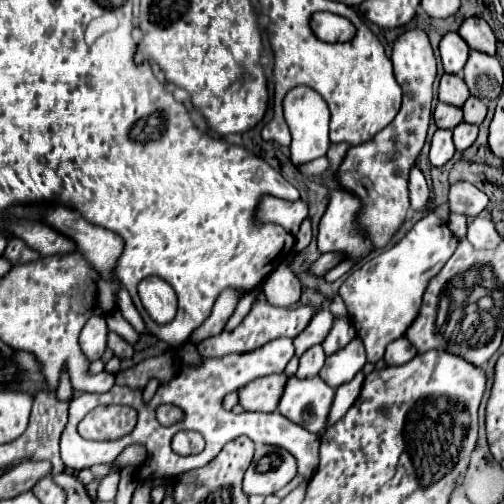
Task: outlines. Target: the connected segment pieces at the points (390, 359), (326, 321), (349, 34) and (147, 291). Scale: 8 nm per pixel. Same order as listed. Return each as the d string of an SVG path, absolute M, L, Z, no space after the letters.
M400 337L400 339L392 341L392 343L386 347L384 361L386 361L388 367L396 367L396 365L408 363L408 361L414 359L416 355L418 355L416 347L414 347L406 337Z
M320 307L314 317L310 319L310 323L306 325L306 329L294 337L294 347L296 347L296 355L300 357L306 349L310 349L312 345L318 345L324 341L324 337L328 335L328 329L332 327L332 313L328 307Z
M316 13L316 17L312 17L312 29L316 29L316 35L328 43L350 41L354 37L354 25L348 19L330 13Z
M146 277L138 285L144 309L156 323L170 323L178 311L174 289L160 277Z

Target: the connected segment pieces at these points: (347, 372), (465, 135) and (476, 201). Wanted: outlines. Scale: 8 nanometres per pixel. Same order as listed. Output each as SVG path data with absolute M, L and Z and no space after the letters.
M356 337L350 345L346 345L344 349L338 349L336 353L326 357L326 363L320 371L320 377L330 385L330 387L340 387L348 381L352 381L352 377L366 365L366 353L364 353L364 345L360 341L360 337Z
M466 121L456 125L456 129L454 129L454 145L456 145L456 149L458 151L468 149L476 141L476 135L478 135L478 127L476 125L470 125Z
M456 183L450 187L450 213L458 213L458 215L466 215L466 217L478 217L486 207L488 207L490 199L472 183Z

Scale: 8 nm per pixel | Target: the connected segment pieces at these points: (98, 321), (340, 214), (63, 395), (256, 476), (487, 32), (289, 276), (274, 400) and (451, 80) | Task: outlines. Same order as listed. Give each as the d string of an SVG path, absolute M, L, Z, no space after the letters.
M92 315L82 333L80 333L80 347L82 353L94 361L100 359L100 353L104 353L106 349L106 335L108 335L108 327L106 327L106 317L104 315Z
M344 189L330 191L330 203L319 223L317 248L320 253L348 253L350 257L364 257L370 253L370 241L362 241L356 231L356 213L360 201Z
M66 369L62 371L58 383L59 385L56 391L58 399L60 399L60 401L71 400L73 397L73 389L70 383L70 377L68 377L68 373L66 373Z
M258 445L256 455L244 475L244 493L250 495L274 495L296 475L296 459L284 449L270 445Z
M480 17L464 19L458 33L468 43L470 49L476 49L476 51L482 51L482 53L488 53L488 55L496 53L494 31L484 19L480 19Z
M288 263L278 265L278 269L274 269L264 285L262 285L268 303L276 305L276 307L292 307L294 303L300 301L300 293L302 293L302 285L300 279L294 275L294 271L288 267Z
M278 373L278 375L264 375L246 383L244 387L238 389L240 405L244 407L244 411L266 411L266 413L276 411L284 381L286 375Z
M444 73L440 77L440 85L438 85L438 99L442 103L450 103L456 107L462 107L464 101L468 99L470 91L464 83L464 79L460 75L448 75Z

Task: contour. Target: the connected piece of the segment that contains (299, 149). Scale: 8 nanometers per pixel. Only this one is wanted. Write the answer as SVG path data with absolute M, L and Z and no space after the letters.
M298 87L298 89L290 91L284 97L284 117L286 117L286 123L292 133L292 143L290 143L292 163L308 163L316 157L326 155L326 151L330 147L330 139L328 139L330 113L328 113L326 101L316 91L310 91L306 87Z

